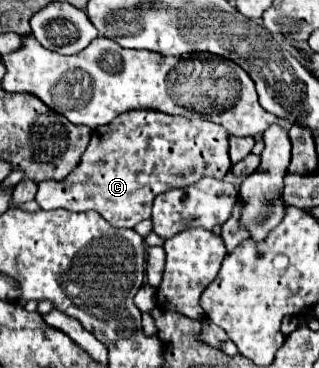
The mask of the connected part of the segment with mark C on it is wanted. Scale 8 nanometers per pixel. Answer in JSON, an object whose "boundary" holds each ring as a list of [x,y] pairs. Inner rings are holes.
{"boundary":[[[131,110],[121,114],[113,122],[93,130],[93,136],[81,158],[81,164],[63,180],[39,182],[35,200],[41,208],[65,208],[73,212],[99,212],[115,228],[135,228],[141,220],[151,218],[151,206],[155,196],[173,190],[187,188],[199,182],[203,176],[225,178],[231,168],[227,130],[211,120],[187,120],[183,116],[169,116],[157,110]]]}

